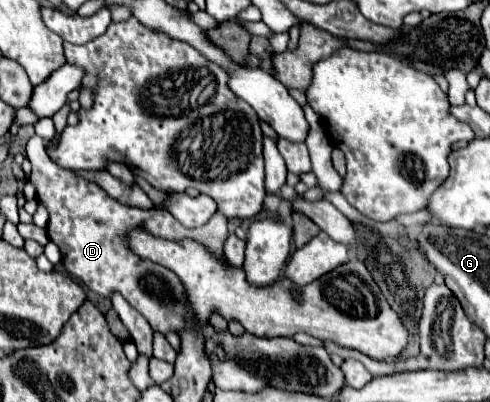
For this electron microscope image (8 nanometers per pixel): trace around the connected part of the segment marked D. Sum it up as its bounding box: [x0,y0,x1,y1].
[27,136,229,334]

